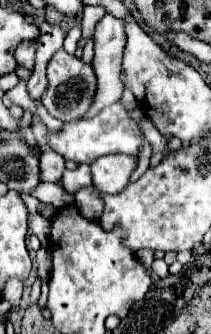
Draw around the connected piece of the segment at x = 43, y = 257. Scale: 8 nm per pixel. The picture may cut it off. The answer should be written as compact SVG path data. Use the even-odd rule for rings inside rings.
M42 239L42 247L38 249L35 259L38 263L38 277L42 281L48 281L48 275L50 275L50 269L52 269L52 253L50 253L46 239Z

